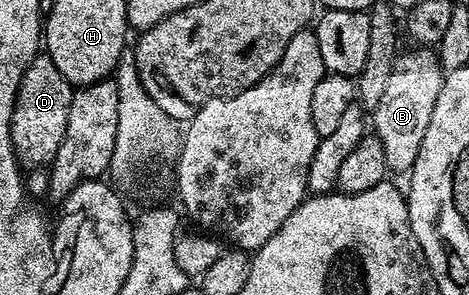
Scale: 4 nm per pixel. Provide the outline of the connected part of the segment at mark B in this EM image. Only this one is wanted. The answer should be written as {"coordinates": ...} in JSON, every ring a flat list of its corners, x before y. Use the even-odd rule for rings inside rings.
{"coordinates":[[413,47,410,53,402,52,396,58,395,68,387,88,383,91,383,99,379,99,377,108,371,113,371,129,383,145,386,155,386,167,394,173,408,174,419,155,419,147,423,147,423,135,427,135,427,123,431,123,431,111,435,111,435,99,439,99,439,91,443,80,443,69,437,66,437,57,429,47]]}

